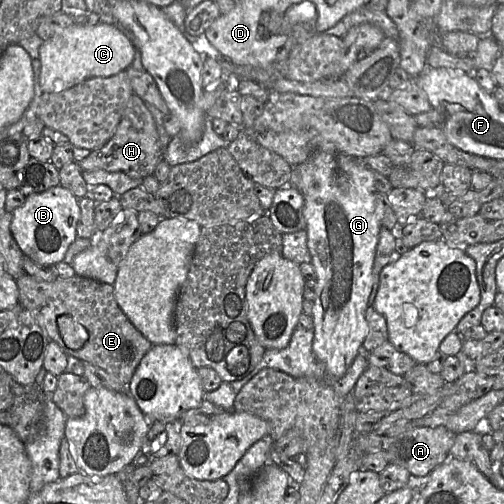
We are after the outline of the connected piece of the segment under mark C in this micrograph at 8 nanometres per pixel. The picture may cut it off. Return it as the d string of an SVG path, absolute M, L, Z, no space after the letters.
M74 23L40 46L40 87L46 93L59 93L90 78L116 75L131 66L134 55L133 44L115 24Z

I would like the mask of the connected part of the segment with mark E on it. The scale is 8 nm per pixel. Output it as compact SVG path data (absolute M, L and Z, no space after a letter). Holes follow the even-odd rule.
M23 274L16 279L19 304L30 311L37 324L68 355L87 361L115 376L128 387L135 370L153 344L139 332L119 307L114 285L75 275L72 278L57 278L52 282ZM70 315L88 331L88 341L79 349L69 348L59 333L57 318Z

